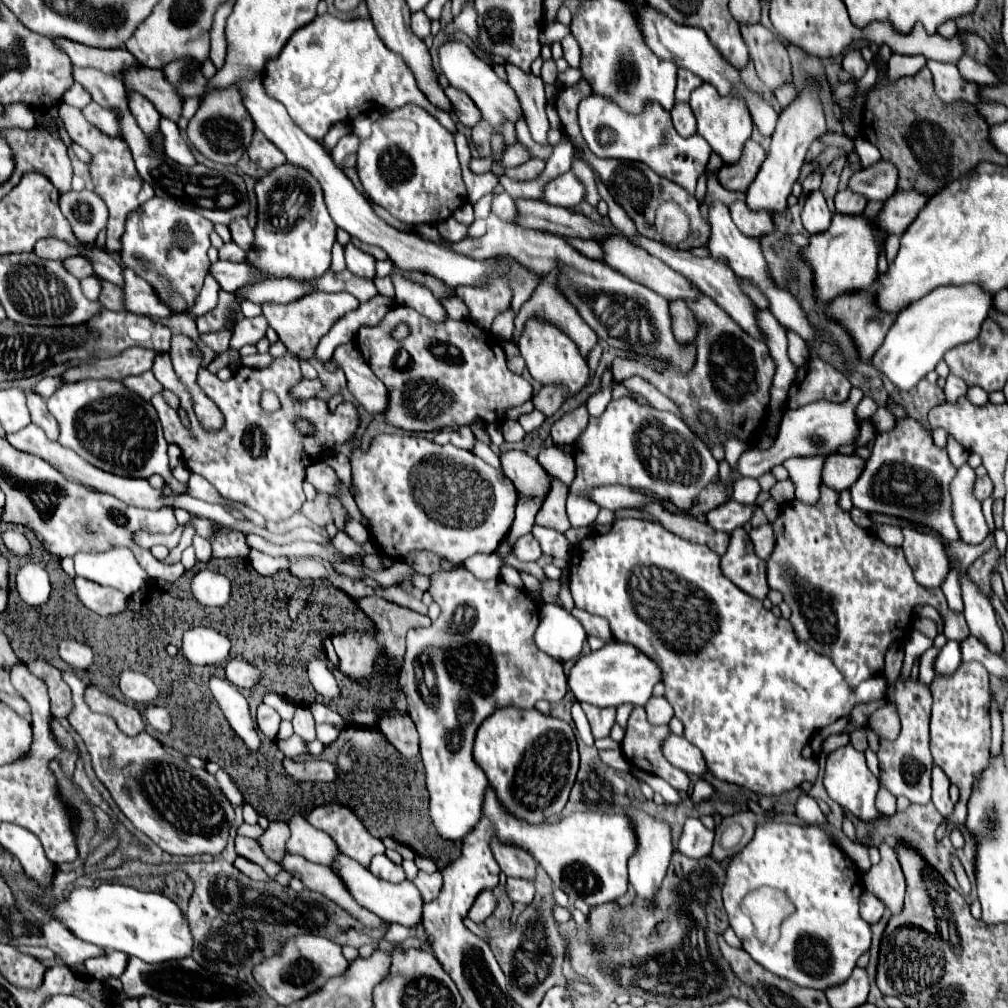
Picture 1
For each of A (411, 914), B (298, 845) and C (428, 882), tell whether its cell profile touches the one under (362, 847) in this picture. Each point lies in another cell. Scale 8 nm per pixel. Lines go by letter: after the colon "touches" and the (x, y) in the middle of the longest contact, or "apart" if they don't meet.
A: touches (353, 860)
B: touches (323, 832)
C: apart

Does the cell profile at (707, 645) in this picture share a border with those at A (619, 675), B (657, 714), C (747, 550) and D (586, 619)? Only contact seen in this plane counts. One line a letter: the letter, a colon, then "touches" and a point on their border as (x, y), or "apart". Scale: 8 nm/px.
A: touches (644, 653)
B: touches (670, 704)
C: touches (735, 583)
D: touches (599, 616)

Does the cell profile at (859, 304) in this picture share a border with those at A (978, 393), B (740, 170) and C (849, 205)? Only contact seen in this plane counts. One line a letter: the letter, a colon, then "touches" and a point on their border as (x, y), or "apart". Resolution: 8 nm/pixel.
A: apart
B: apart
C: apart

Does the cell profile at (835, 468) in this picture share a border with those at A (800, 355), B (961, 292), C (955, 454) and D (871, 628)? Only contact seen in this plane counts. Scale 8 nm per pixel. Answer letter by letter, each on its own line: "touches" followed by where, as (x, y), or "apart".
A: apart
B: apart
C: apart
D: touches (831, 487)

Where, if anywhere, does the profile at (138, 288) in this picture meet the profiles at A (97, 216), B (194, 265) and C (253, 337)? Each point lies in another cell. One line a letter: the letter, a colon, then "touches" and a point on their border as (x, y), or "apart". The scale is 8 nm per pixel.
A: apart
B: touches (153, 288)
C: apart

